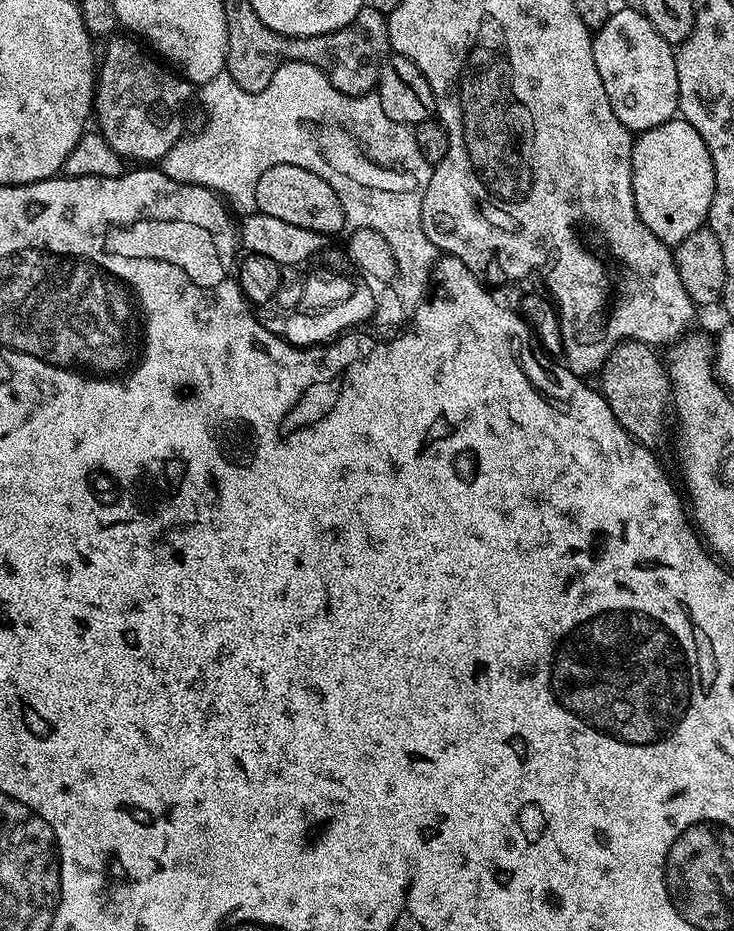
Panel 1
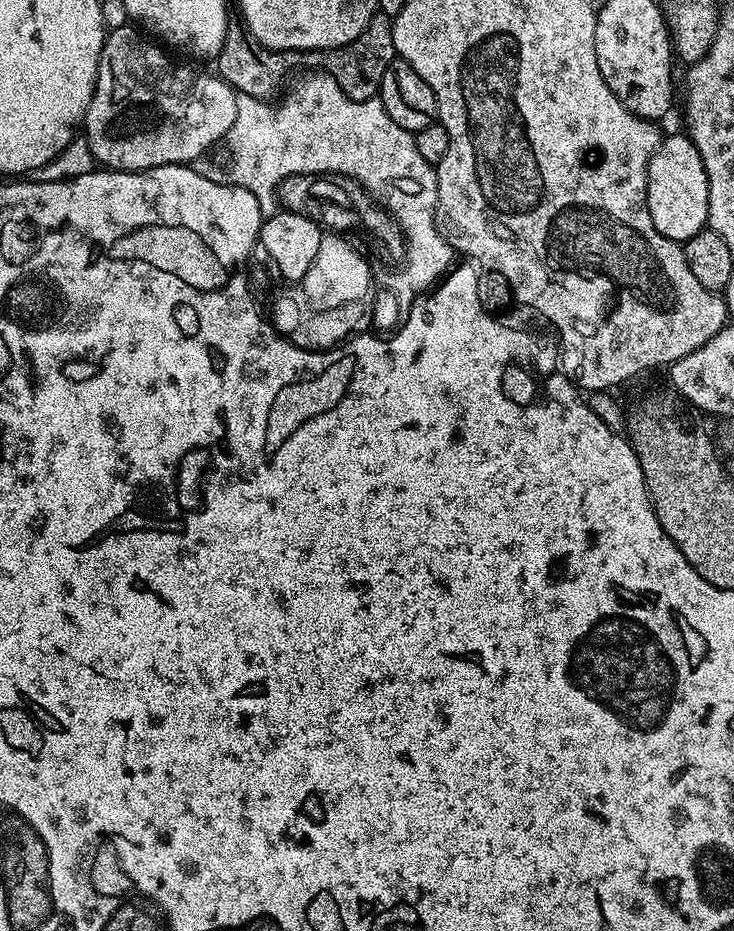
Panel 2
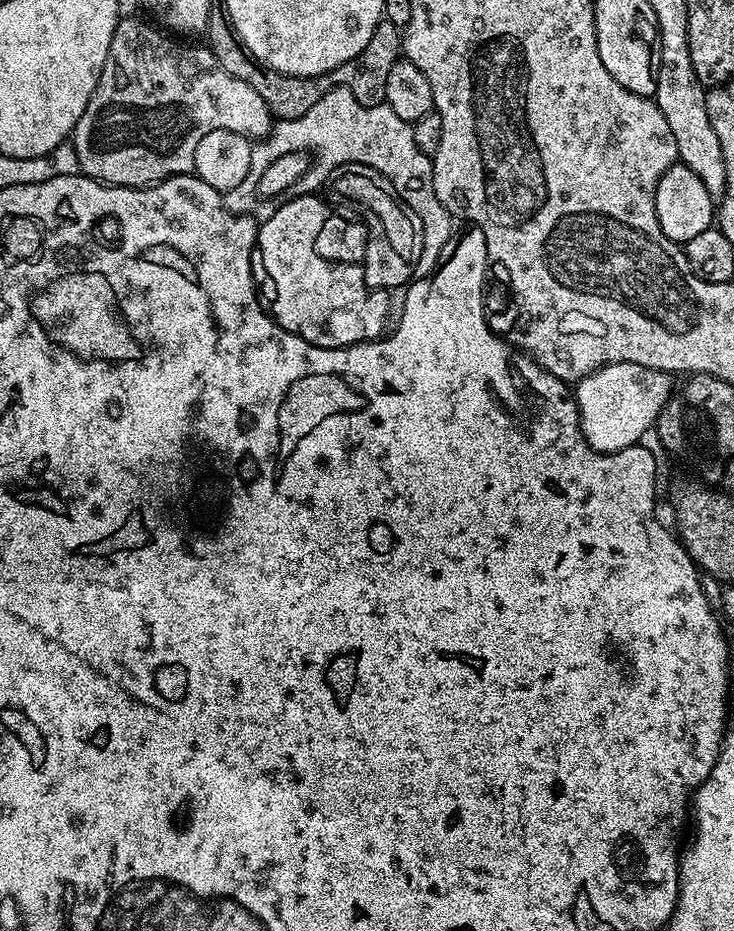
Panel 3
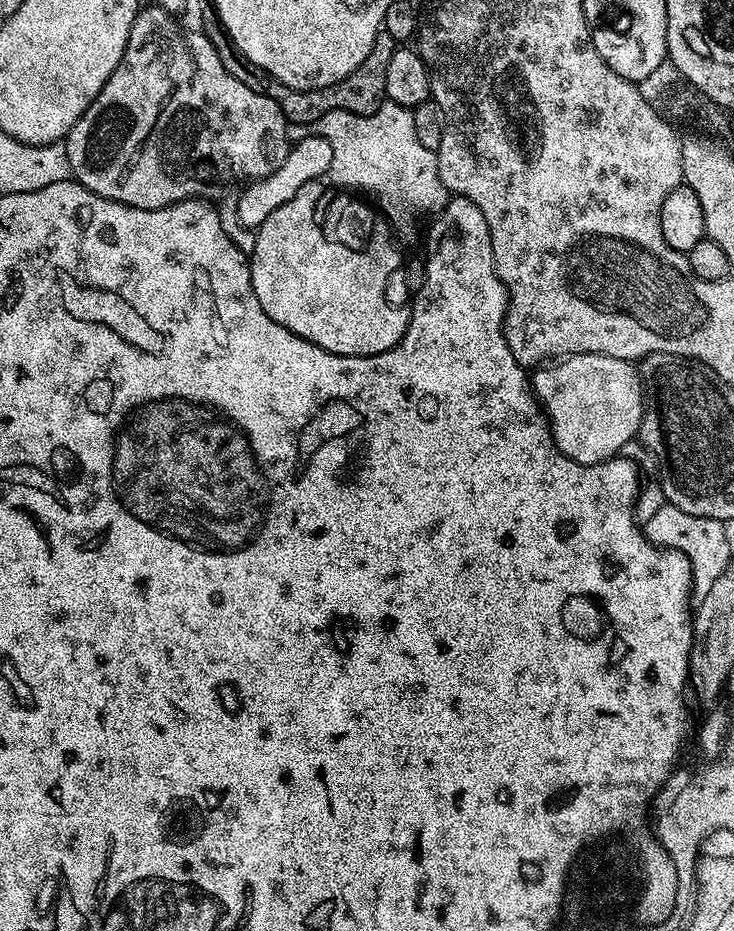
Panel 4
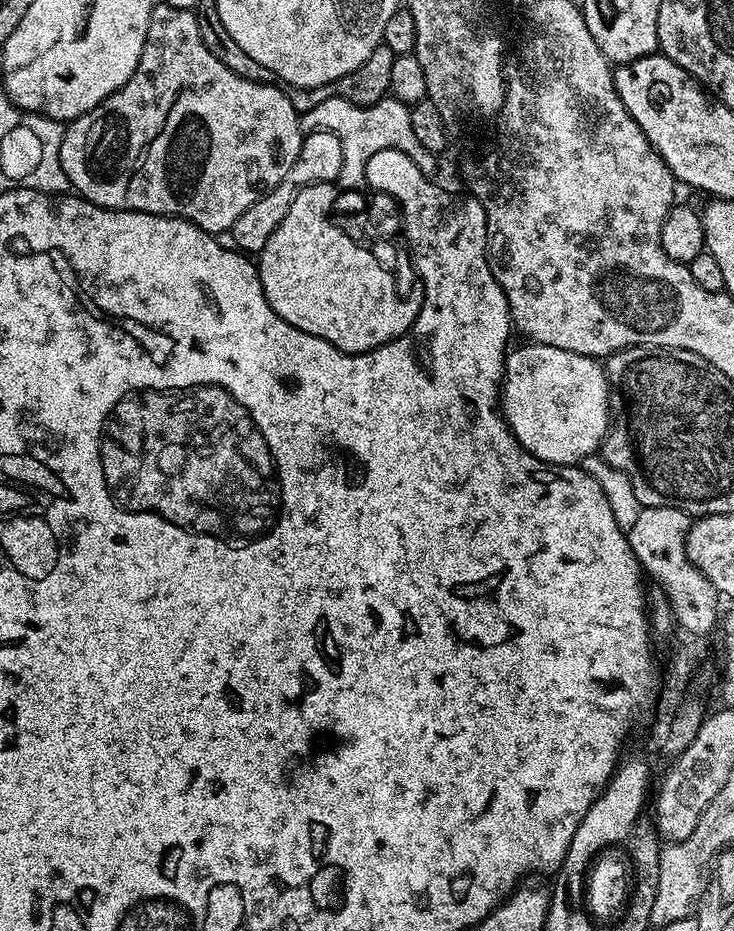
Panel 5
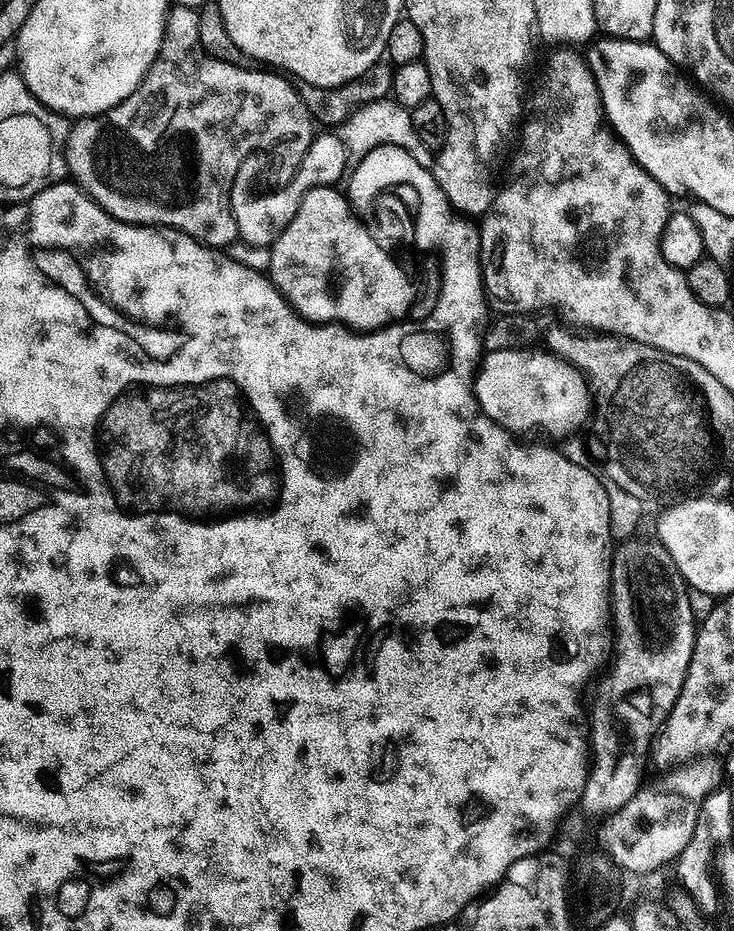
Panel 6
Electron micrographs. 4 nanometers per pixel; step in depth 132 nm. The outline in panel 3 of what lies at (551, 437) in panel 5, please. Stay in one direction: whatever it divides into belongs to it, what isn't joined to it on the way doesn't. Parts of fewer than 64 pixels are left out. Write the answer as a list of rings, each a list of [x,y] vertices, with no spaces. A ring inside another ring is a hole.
[[[634,362],[607,364],[575,381],[574,395],[580,411],[580,429],[596,452],[617,452],[638,445],[646,430],[654,427],[660,412],[674,394],[673,377]]]

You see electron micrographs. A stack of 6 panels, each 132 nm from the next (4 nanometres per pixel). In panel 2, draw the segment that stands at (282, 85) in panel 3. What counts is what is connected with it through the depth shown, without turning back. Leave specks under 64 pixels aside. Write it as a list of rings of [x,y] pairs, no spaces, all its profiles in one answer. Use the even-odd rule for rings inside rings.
[[[383,14],[372,16],[366,26],[366,30],[362,30],[362,34],[358,34],[358,38],[354,38],[354,42],[350,42],[341,48],[331,48],[328,52],[274,52],[271,48],[264,48],[262,45],[256,43],[248,35],[248,30],[244,26],[243,19],[232,18],[229,19],[228,29],[226,30],[226,42],[222,46],[218,57],[218,63],[220,63],[218,75],[231,88],[236,89],[237,93],[241,96],[253,96],[259,100],[271,101],[281,91],[280,83],[291,72],[300,72],[303,68],[312,68],[308,70],[322,70],[323,75],[332,76],[334,82],[338,82],[340,89],[351,100],[371,100],[380,91],[382,74],[386,74],[386,70],[391,66],[392,61],[397,59],[394,34],[392,33],[392,21],[393,17]]]

